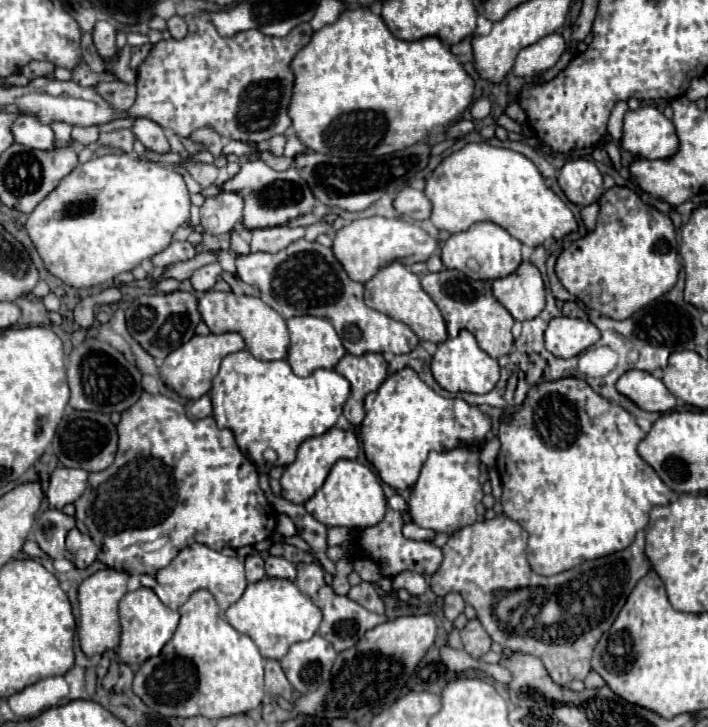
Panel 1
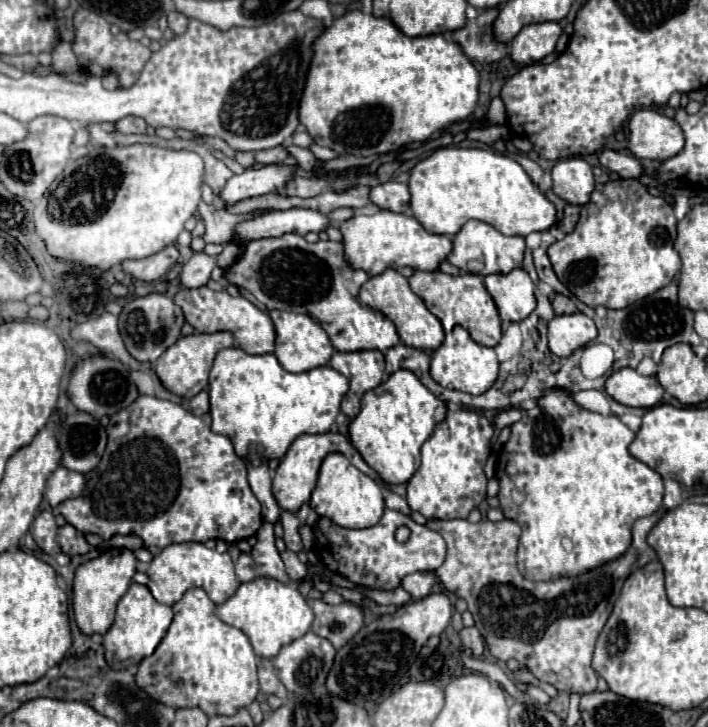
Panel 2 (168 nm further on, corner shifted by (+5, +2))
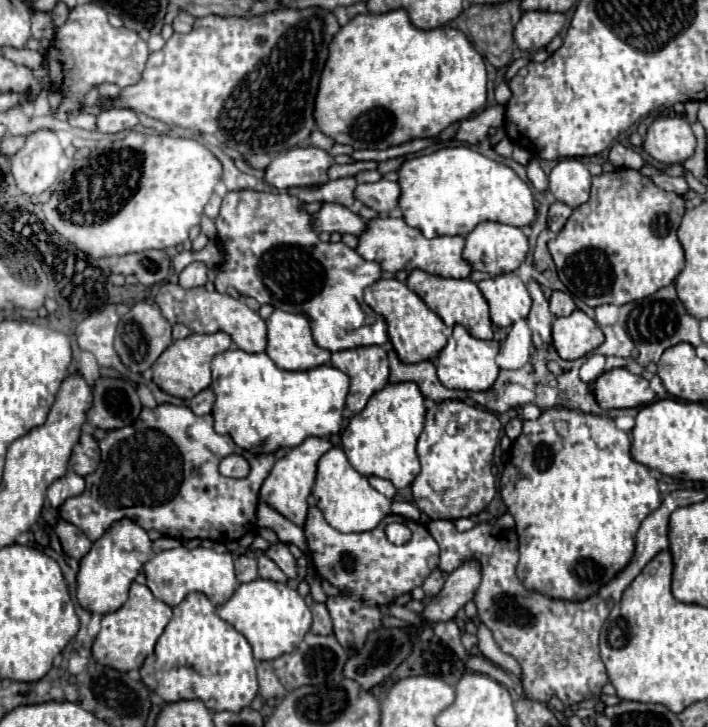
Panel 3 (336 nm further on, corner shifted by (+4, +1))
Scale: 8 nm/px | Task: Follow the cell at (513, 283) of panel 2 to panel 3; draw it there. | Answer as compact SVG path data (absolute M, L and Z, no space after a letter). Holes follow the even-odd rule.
M516 272L480 280L478 288L488 300L492 324L498 328L526 318L532 308L532 296Z

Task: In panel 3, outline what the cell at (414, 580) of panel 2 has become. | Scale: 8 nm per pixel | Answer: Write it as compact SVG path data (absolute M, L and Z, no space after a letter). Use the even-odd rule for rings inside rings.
M436 568L436 570L424 580L422 590L424 590L424 594L426 594L428 598L432 598L432 596L436 596L436 594L440 592L442 584L444 584L444 576L442 576L442 572Z

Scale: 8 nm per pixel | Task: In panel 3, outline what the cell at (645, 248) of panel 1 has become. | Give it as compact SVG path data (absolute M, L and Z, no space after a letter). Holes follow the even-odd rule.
M620 168L610 174L600 174L592 178L590 200L574 208L566 226L560 234L550 240L550 254L558 268L562 284L572 296L580 298L588 306L596 308L600 304L628 304L656 290L672 284L684 268L684 250L678 242L676 230L684 216L684 198L656 188L648 178L630 168Z

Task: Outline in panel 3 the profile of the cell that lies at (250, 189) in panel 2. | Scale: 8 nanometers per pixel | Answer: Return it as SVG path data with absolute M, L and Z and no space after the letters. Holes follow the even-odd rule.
M320 148L284 150L284 154L278 154L264 170L264 182L278 190L318 184L330 164L332 156Z

